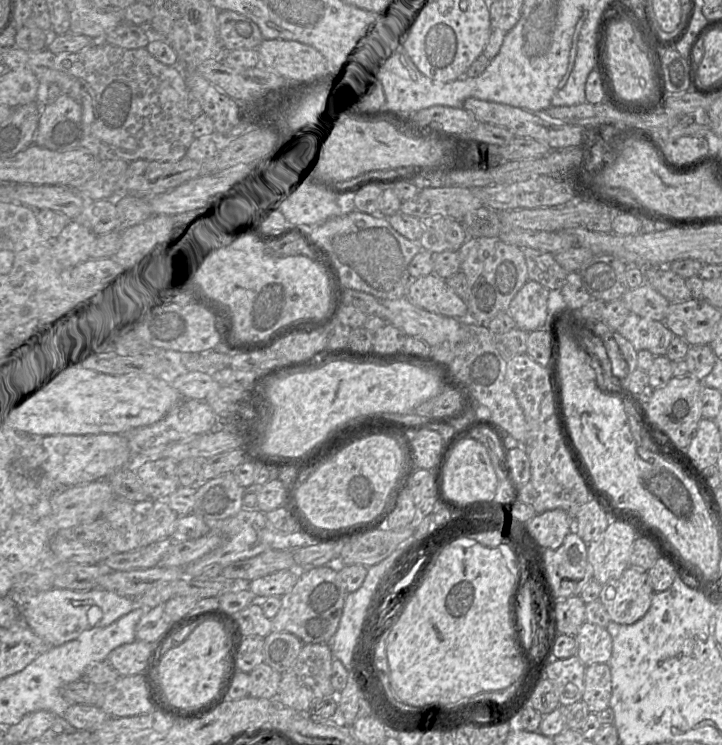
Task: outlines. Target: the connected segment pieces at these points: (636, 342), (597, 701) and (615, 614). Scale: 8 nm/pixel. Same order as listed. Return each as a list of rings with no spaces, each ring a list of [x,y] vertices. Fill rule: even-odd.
[[[629,313],[617,331],[633,345],[637,352],[648,350],[654,356],[666,355],[668,346],[675,336],[664,322],[634,313]]]
[[[606,663],[592,664],[585,670],[585,691],[582,700],[590,713],[600,713],[609,707],[612,695],[610,667]]]
[[[629,566],[619,577],[602,585],[598,600],[611,621],[631,625],[647,613],[653,594],[647,571]]]

